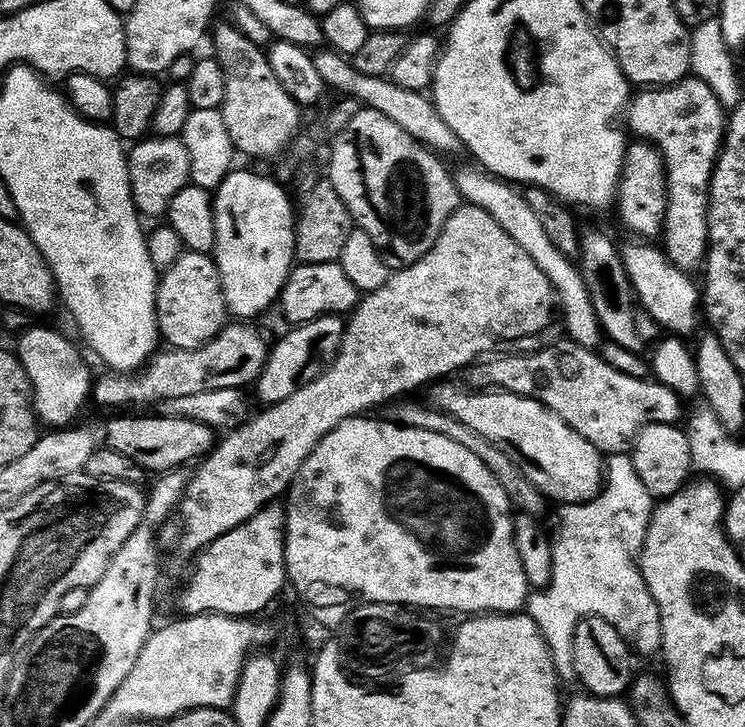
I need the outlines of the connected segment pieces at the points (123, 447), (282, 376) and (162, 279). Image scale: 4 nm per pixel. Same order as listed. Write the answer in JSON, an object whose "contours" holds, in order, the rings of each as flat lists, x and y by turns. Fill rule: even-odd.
{"contours":[[[120,416,109,422,108,432,106,428,106,447,126,454,126,458,134,458,145,473,159,474,169,472,171,468,184,468,207,456,214,447,214,430,202,422,181,416]],[[333,314,319,316,305,324,289,327,288,333,280,341,271,345,268,353,268,361,264,363,264,369,260,377,254,382,254,389,264,399,265,405,271,406,290,398,294,390,302,385,310,383,318,378,334,362,334,358,340,353,340,340,344,337,346,320,343,315]],[[185,250,174,262,174,266,163,269,156,286,156,320,160,334,173,348,197,348,206,343,214,334,224,329,230,313,224,301,224,291,220,281,220,272,216,269,216,261,207,252,189,252]]]}

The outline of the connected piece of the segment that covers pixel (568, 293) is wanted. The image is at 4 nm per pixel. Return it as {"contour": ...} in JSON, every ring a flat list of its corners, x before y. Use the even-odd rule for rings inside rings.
{"contour":[[471,167,455,169,454,172,456,189,460,191,461,201,486,210,494,218,494,222,498,222,498,226,502,226,502,230,506,230,506,234,510,234,510,238,514,238,514,242,518,242,518,246,522,246,522,250,526,250,526,254,534,258,538,270,542,270,542,274,546,274,546,278,550,278,554,286,565,333,584,348,595,349,602,340,600,319,592,305,584,274,574,263,573,257,562,254,562,250,557,250,554,242,550,242,550,237,542,227,542,221,535,216,534,210,530,210,519,187,495,178,477,167]]}

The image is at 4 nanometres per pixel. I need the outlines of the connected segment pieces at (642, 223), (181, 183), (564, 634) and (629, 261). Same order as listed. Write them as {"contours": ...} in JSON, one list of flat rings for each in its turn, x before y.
{"contours":[[[632,142,625,147,624,165,620,181,616,184,614,212,620,215,620,224,636,238,656,238,663,233,668,205,668,187,664,173,664,160,653,144]],[[149,135,141,138,127,149,130,190,134,206,141,217,163,217,178,190,189,184,191,178,190,154,181,137]],[[613,452,607,457,604,465,604,483,600,493,592,500,586,501,584,504,565,504,559,510,560,521,556,524,556,532,552,536,552,580,544,588,533,591,526,601,526,611,530,618,534,618,534,626,538,626,538,630,542,634,542,638,548,647,548,653,552,659,552,664,556,667,557,677,571,677,572,669,572,635,574,634,575,624,584,616,601,616,607,622,610,622,617,628,620,635,624,637,633,649,636,648,646,656,657,655,660,652,660,639,662,638,662,626,660,625,660,615,658,614,658,606,654,602,654,598,650,594,650,590,646,586,646,582,640,573,640,547,646,538,646,530,648,523,652,517,654,507,654,497,652,493,646,490,646,486,642,486,642,478,638,478,638,470,634,470,634,462,628,452]],[[632,242,636,244,623,245,620,257,624,263,626,274,636,291,639,307,648,313,650,319,658,324,665,333,675,334,681,338,695,330,702,322,702,292,692,281,693,277,678,265,673,264,664,253,663,247,652,242]]]}

